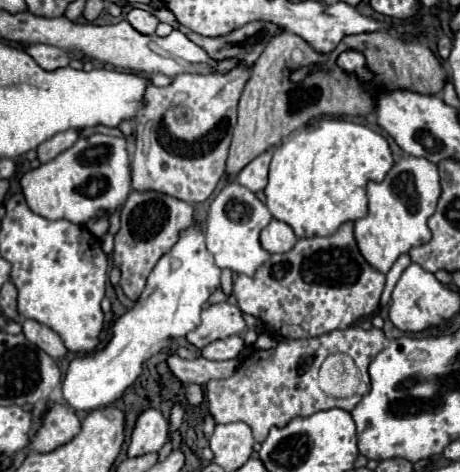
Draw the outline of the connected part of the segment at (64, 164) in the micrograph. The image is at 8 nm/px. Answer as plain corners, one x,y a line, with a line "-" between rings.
99,133
99,145
91,145
89,139
77,139
73,147
59,153
53,161
25,173
21,179
21,189
31,211
35,211
37,215
43,215
45,219
67,219
75,225
85,225
87,221
103,213
111,215
115,209
119,209
125,203
131,191
129,153
127,153
125,137
111,137
111,135

